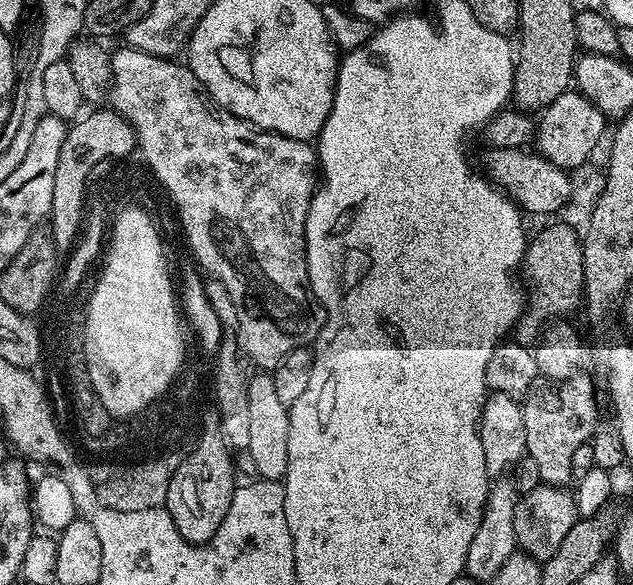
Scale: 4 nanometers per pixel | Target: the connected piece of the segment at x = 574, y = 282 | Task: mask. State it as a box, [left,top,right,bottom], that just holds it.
[514,221,584,348]

